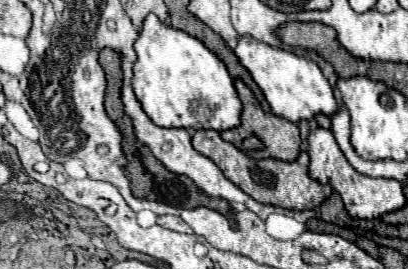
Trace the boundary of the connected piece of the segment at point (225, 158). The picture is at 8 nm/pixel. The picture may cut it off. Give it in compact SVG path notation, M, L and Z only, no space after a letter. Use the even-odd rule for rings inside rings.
M197 130L193 134L193 148L203 156L211 158L233 184L237 184L243 192L247 192L251 198L263 204L273 204L289 210L309 210L309 208L319 208L333 192L329 184L319 184L317 180L309 178L307 152L301 152L295 162L283 162L275 158L255 160L255 158L249 158L239 148L235 148L233 144L225 142L217 130Z

